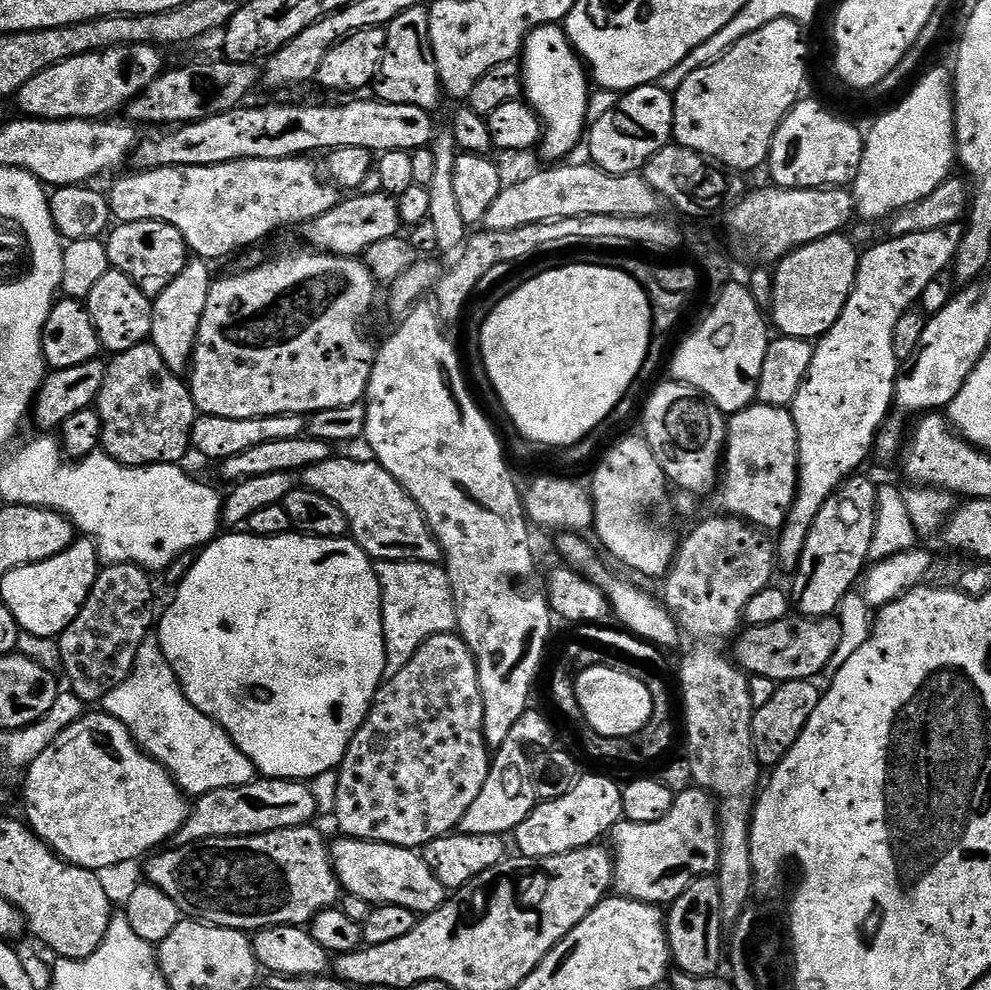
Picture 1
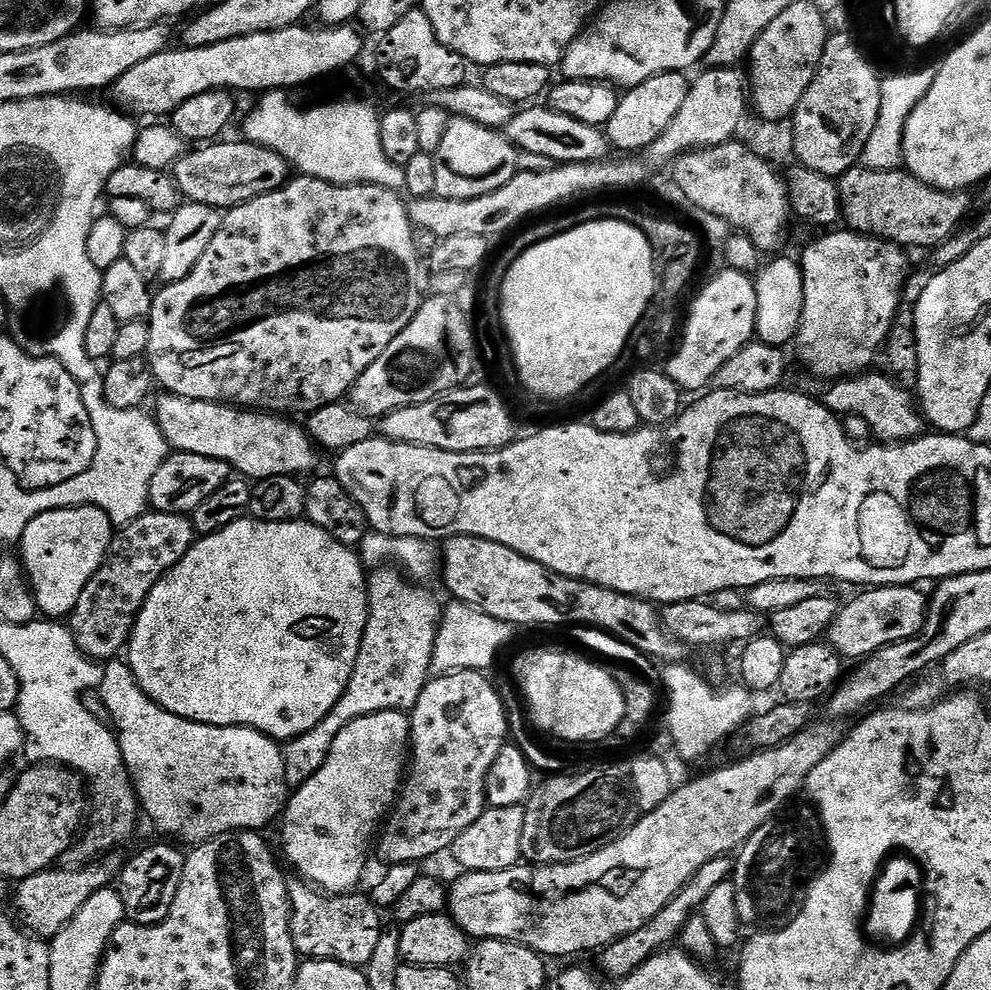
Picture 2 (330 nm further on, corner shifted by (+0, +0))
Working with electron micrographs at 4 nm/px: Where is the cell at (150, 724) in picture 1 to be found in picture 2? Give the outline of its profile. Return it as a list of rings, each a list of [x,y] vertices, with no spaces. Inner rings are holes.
[[[123,659],[107,661],[103,669],[99,691],[106,710],[110,710],[111,727],[120,743],[143,815],[152,819],[158,831],[168,835],[165,837],[185,840],[188,846],[195,846],[227,832],[264,830],[275,816],[277,819],[283,813],[290,789],[286,782],[284,750],[277,741],[253,728],[223,728],[170,714],[145,694],[132,667]]]

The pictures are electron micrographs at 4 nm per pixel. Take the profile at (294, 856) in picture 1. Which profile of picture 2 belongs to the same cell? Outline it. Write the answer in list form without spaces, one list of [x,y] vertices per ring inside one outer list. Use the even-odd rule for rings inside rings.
[[[307,882],[289,883],[288,899],[292,906],[292,937],[296,951],[301,957],[313,960],[337,960],[339,964],[349,964],[352,968],[363,969],[374,958],[374,950],[382,935],[380,928],[381,909],[372,903],[367,895],[325,894]]]

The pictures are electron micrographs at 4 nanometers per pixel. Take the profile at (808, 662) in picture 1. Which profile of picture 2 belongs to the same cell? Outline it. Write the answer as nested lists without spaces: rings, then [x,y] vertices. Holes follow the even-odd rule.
[[[893,586],[891,588],[868,588],[861,596],[856,596],[848,605],[841,607],[834,622],[828,627],[827,643],[848,662],[863,662],[873,656],[878,650],[890,646],[894,642],[906,642],[914,638],[924,629],[924,623],[928,618],[927,595],[920,593],[921,589],[916,586]]]

